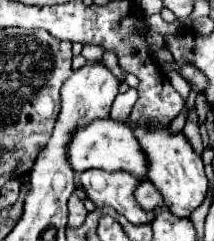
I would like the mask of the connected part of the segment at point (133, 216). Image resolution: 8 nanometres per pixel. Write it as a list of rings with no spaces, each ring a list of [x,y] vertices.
[[[91,169],[81,173],[83,189],[97,207],[113,207],[133,225],[149,225],[153,223],[155,213],[143,211],[134,197],[134,190],[140,182],[134,175],[121,171],[107,173],[101,169]]]

